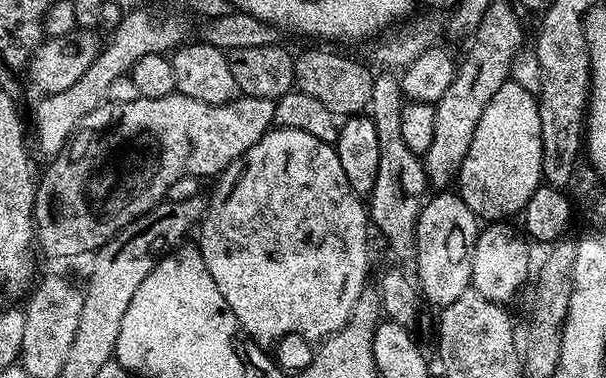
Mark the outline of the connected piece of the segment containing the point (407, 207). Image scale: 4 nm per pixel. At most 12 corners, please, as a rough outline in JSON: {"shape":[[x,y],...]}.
{"shape":[[374,77],[379,169],[367,202],[394,256],[416,259],[429,179],[402,138],[405,97]]}

